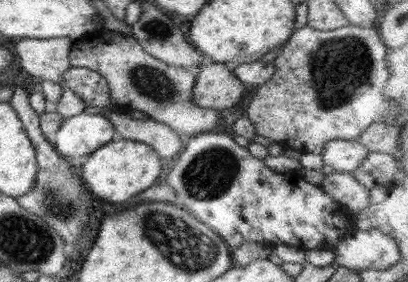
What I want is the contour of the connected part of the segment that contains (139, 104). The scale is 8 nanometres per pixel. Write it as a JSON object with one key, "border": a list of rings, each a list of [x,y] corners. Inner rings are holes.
{"border":[[[99,30],[72,43],[69,53],[74,67],[90,68],[108,82],[110,97],[119,109],[139,111],[147,118],[169,126],[184,139],[214,132],[221,119],[217,109],[199,107],[192,101],[195,74],[186,68],[174,67],[151,56],[133,35],[119,35]]]}

